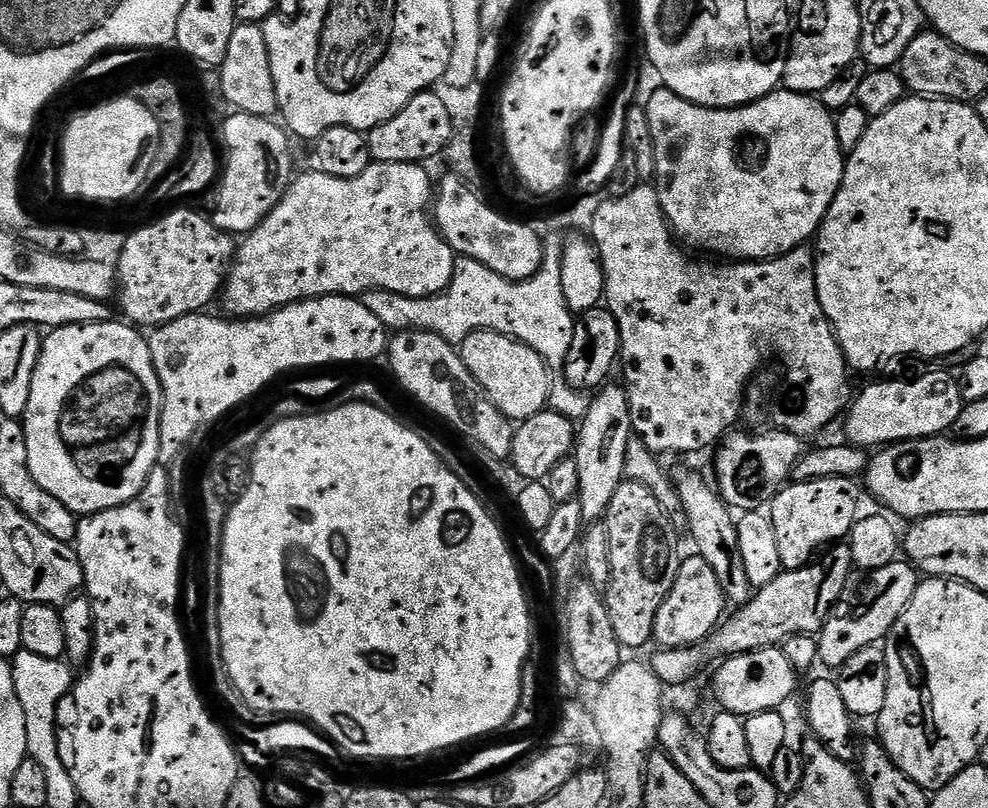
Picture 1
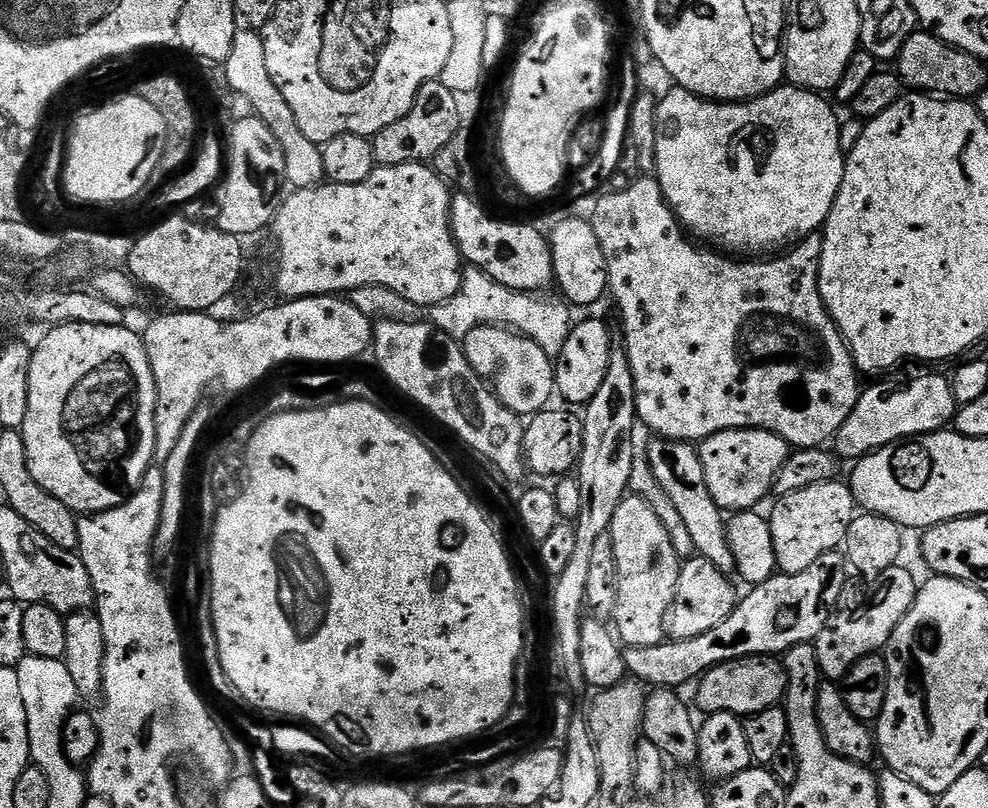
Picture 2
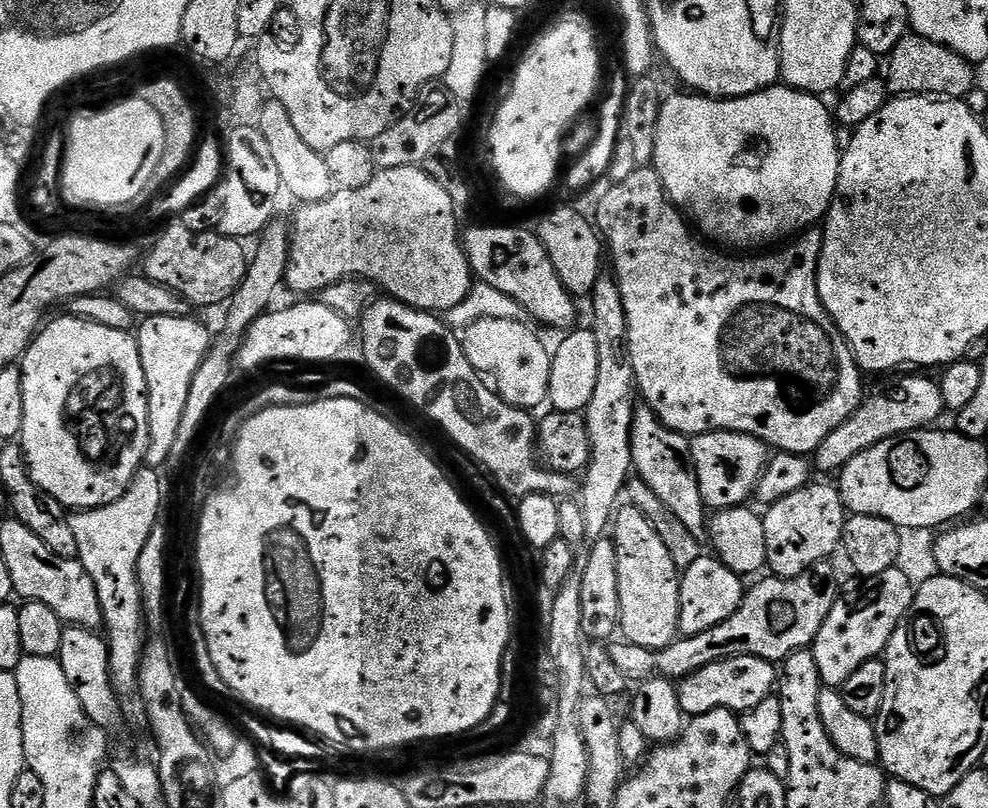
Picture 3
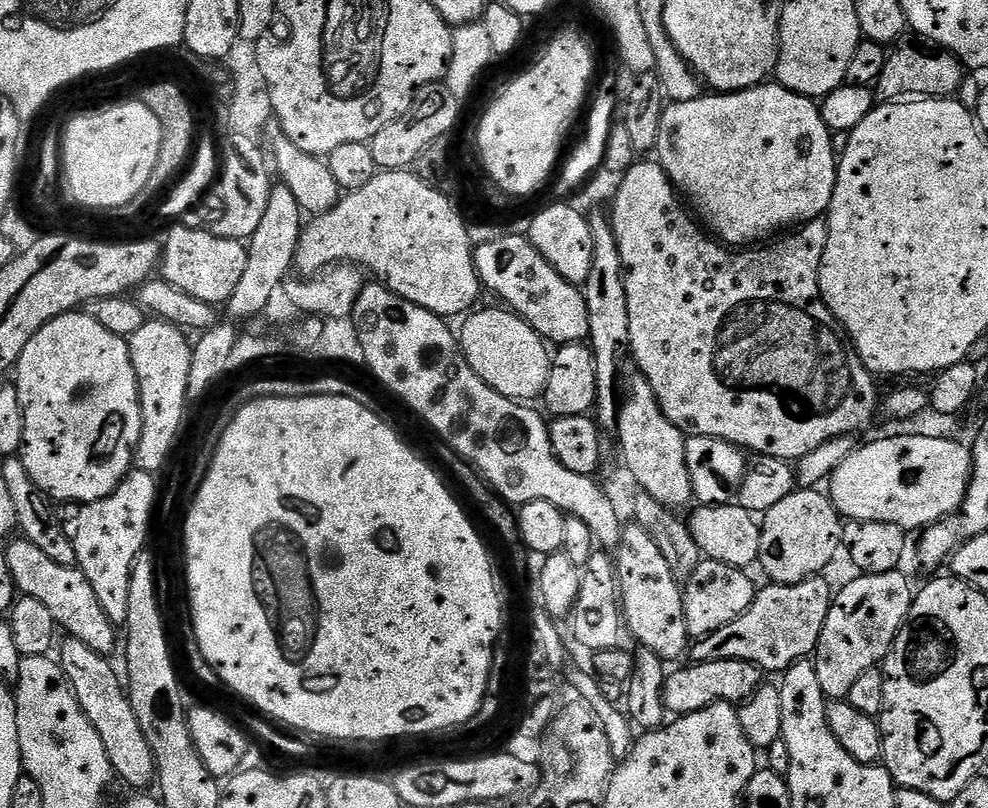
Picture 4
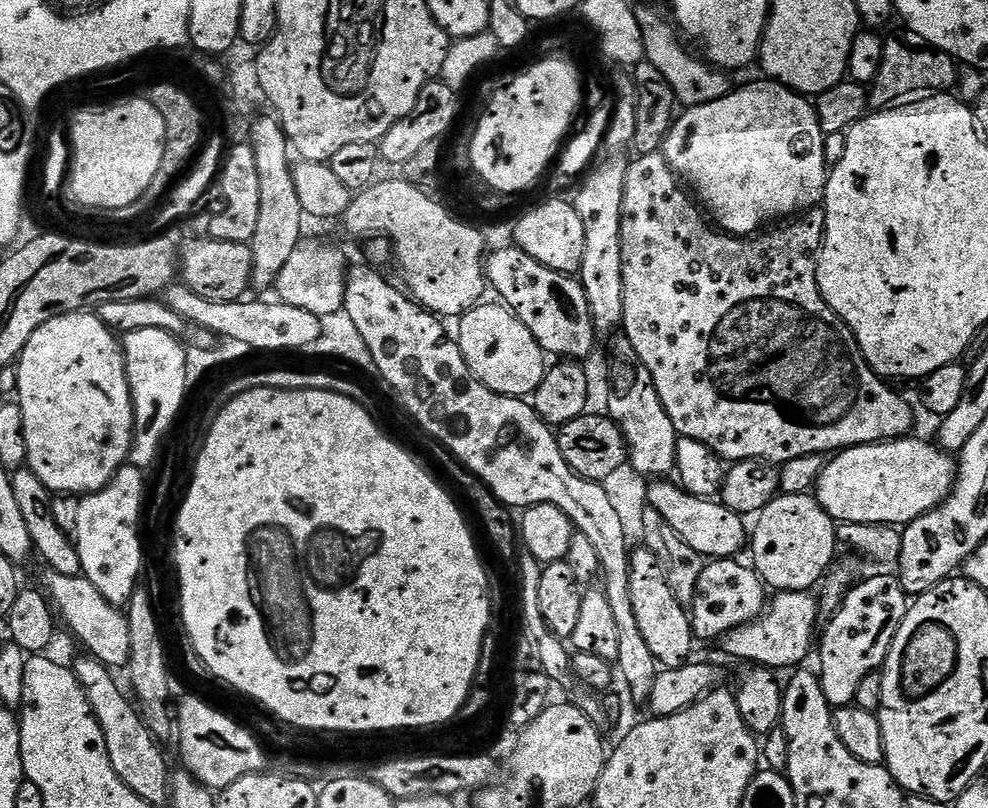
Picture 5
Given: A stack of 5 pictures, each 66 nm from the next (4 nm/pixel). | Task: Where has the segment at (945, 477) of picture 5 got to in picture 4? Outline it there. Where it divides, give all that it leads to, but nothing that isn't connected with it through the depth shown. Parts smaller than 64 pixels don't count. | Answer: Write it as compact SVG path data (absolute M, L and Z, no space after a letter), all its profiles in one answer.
M888 436L885 440L876 440L873 444L864 444L853 447L851 454L846 458L846 462L842 462L842 466L838 466L838 470L834 470L830 477L830 485L832 484L832 492L830 491L830 499L832 505L840 513L845 521L860 520L862 523L882 522L893 523L905 530L917 528L923 530L932 524L938 523L939 520L947 520L949 516L960 511L964 504L964 499L968 493L968 487L972 481L972 450L966 443L959 444L956 440L947 440L944 436Z

